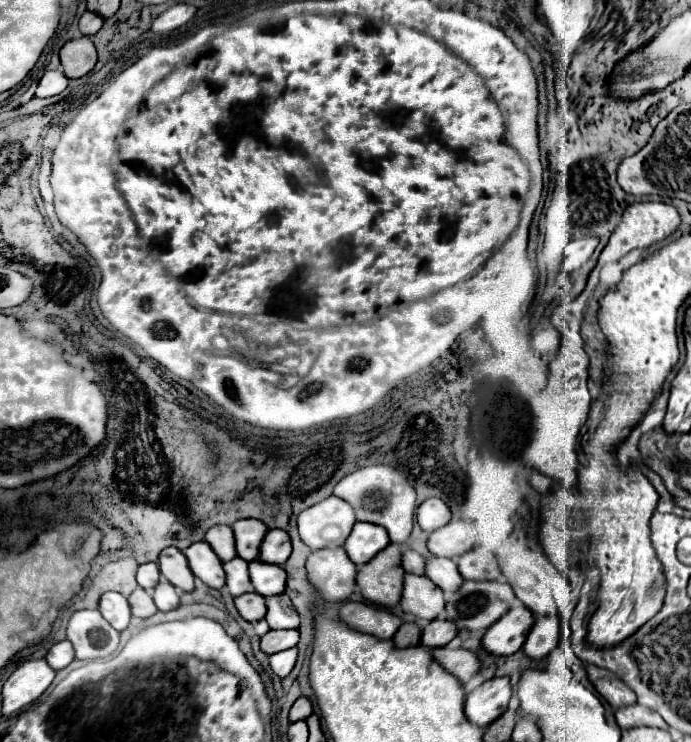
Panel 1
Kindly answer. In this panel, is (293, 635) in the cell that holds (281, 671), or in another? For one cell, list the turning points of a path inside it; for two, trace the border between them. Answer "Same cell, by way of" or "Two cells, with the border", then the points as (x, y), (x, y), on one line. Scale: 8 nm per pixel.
Two cells, with the border (269, 655), (282, 652), (283, 650), (288, 650), (292, 647), (297, 647)

